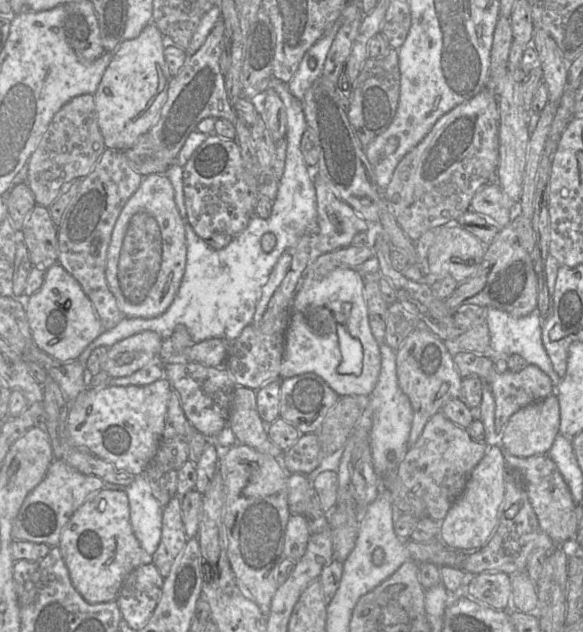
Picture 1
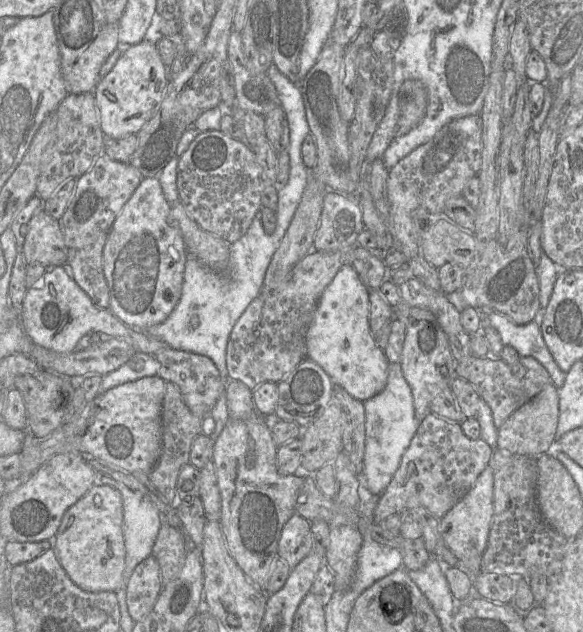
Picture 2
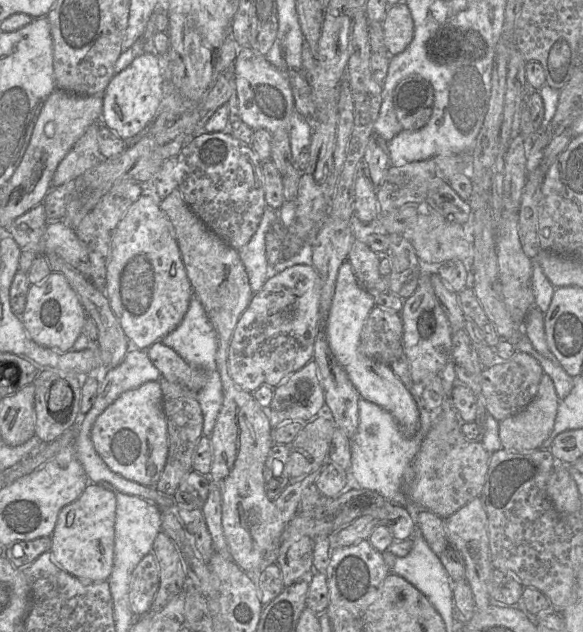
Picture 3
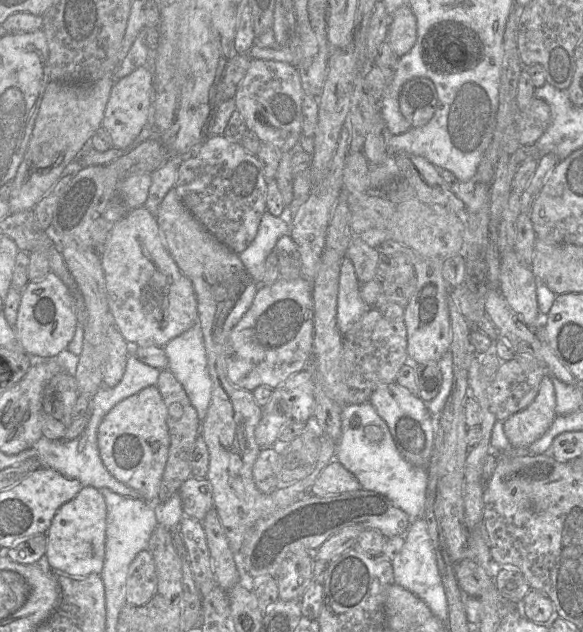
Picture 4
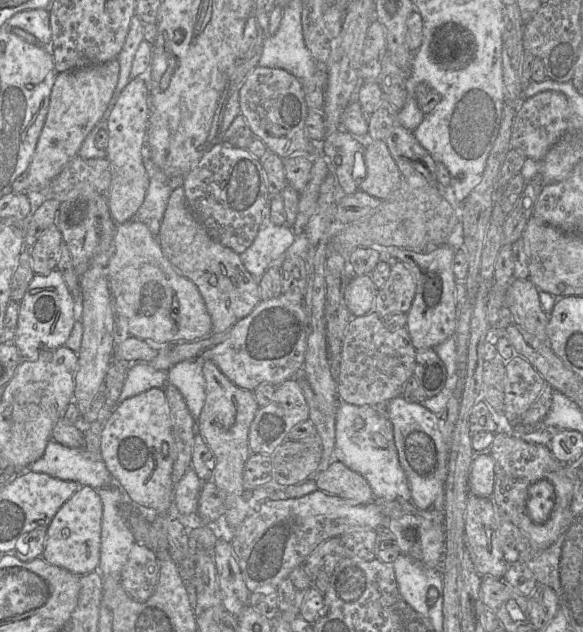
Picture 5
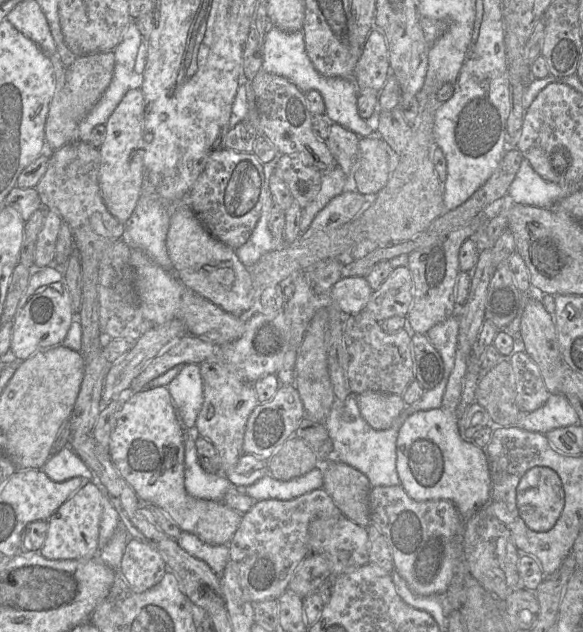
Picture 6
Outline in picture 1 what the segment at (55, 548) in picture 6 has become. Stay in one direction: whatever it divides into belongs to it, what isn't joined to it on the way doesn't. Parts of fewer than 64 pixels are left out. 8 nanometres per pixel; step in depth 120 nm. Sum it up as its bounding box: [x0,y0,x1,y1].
[58,484,151,604]

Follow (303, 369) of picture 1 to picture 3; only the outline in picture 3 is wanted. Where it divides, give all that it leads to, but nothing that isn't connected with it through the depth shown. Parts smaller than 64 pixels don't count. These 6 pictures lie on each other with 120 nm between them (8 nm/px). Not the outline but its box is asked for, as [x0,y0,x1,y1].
[327,260,419,437]

